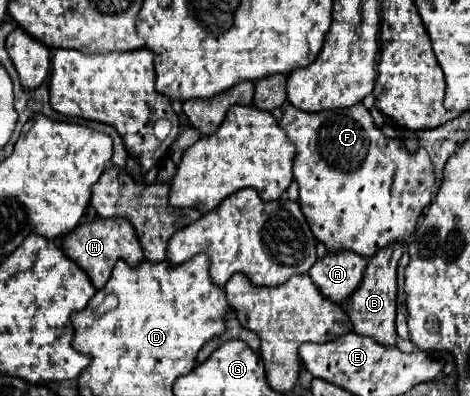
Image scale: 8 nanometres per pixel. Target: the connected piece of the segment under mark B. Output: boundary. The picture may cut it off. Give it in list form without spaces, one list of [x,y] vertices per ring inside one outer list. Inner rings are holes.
[[[394,242],[386,248],[380,248],[370,260],[364,270],[364,278],[356,292],[342,304],[346,314],[352,320],[354,332],[374,338],[380,344],[396,344],[396,268],[406,250],[404,242]]]

